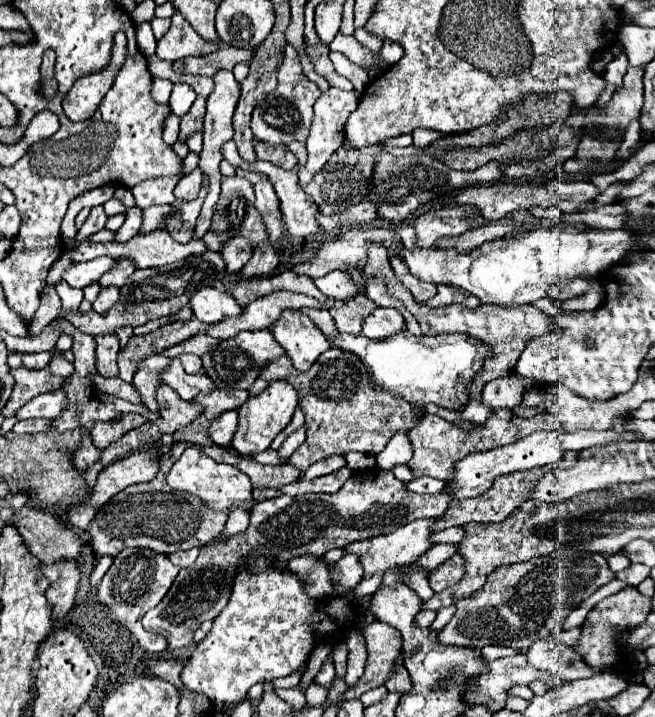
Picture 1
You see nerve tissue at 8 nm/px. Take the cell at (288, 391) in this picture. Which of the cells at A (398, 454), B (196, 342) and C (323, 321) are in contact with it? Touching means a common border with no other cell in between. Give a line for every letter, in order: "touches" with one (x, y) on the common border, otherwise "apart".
A: apart
B: apart
C: apart

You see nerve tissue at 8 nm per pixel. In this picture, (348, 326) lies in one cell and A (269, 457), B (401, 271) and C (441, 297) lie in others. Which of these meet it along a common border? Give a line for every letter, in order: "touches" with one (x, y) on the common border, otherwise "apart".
A: apart
B: apart
C: apart

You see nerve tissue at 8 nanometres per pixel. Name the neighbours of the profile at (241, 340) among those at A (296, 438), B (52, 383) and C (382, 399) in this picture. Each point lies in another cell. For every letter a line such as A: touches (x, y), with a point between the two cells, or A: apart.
A: apart
B: apart
C: touches (262, 367)

